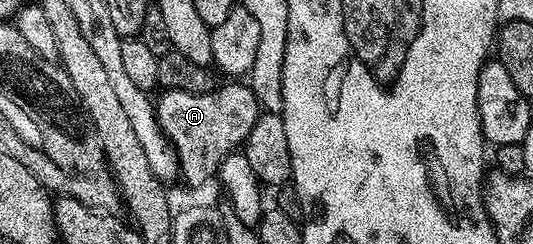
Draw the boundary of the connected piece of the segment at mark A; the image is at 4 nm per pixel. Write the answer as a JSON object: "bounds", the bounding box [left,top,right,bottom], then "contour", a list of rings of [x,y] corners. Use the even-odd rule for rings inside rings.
{"bounds":[155,81,263,187],"contour":[[[229,81],[226,83],[229,83],[226,87],[217,85],[207,93],[162,90],[155,99],[159,125],[163,129],[163,133],[169,138],[169,144],[177,152],[180,178],[182,180],[185,178],[193,187],[203,186],[212,175],[214,178],[218,174],[221,163],[228,155],[234,154],[244,144],[251,129],[255,129],[255,121],[263,113],[255,93],[249,88],[248,82]]]}

